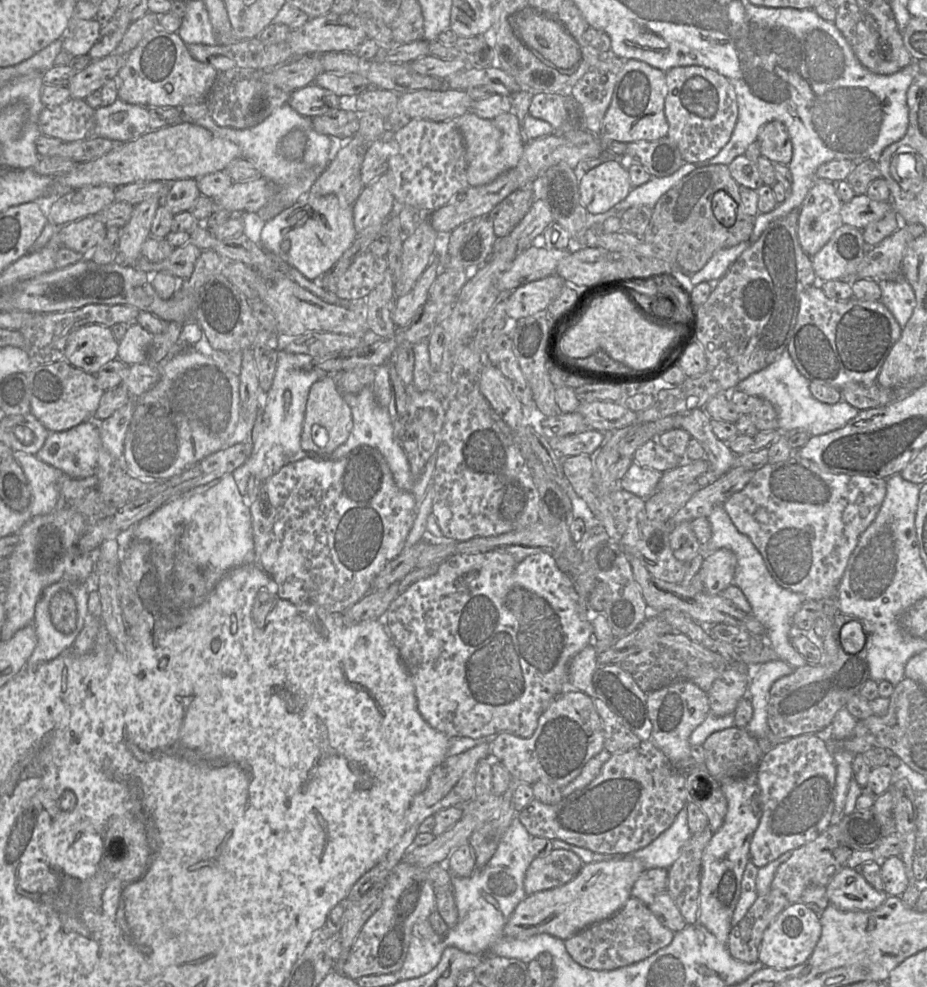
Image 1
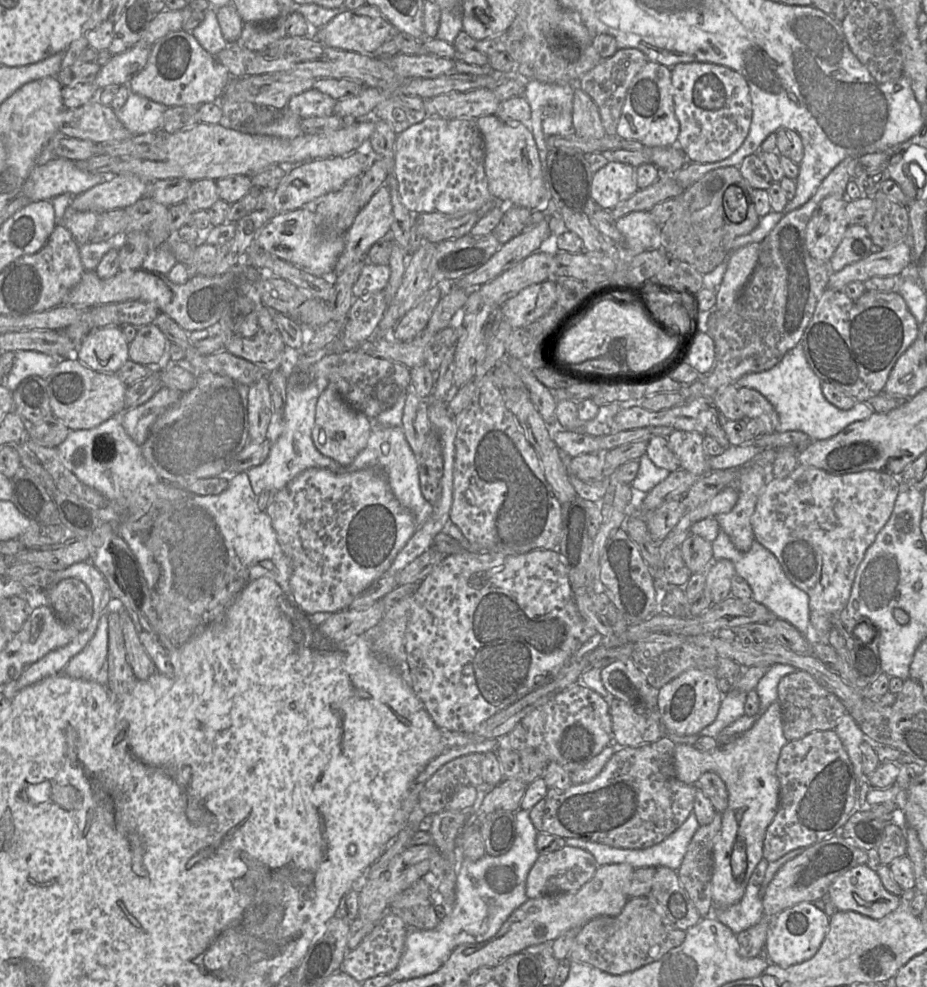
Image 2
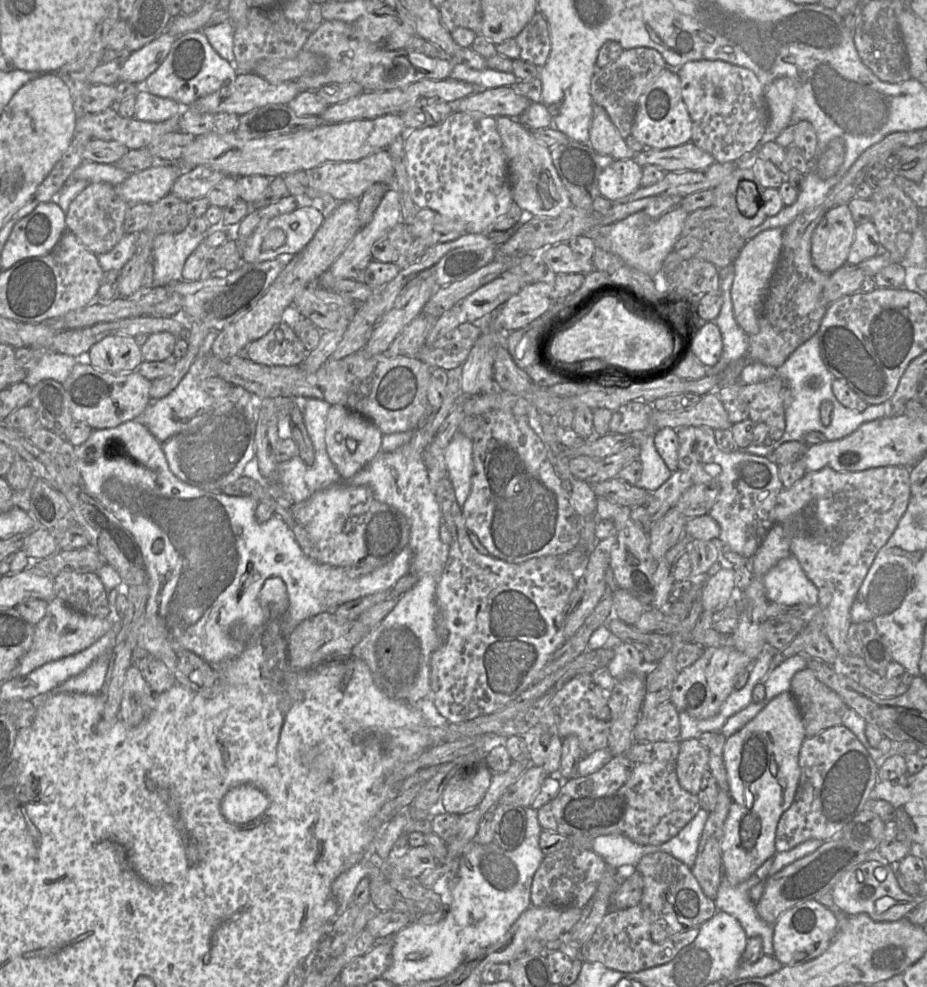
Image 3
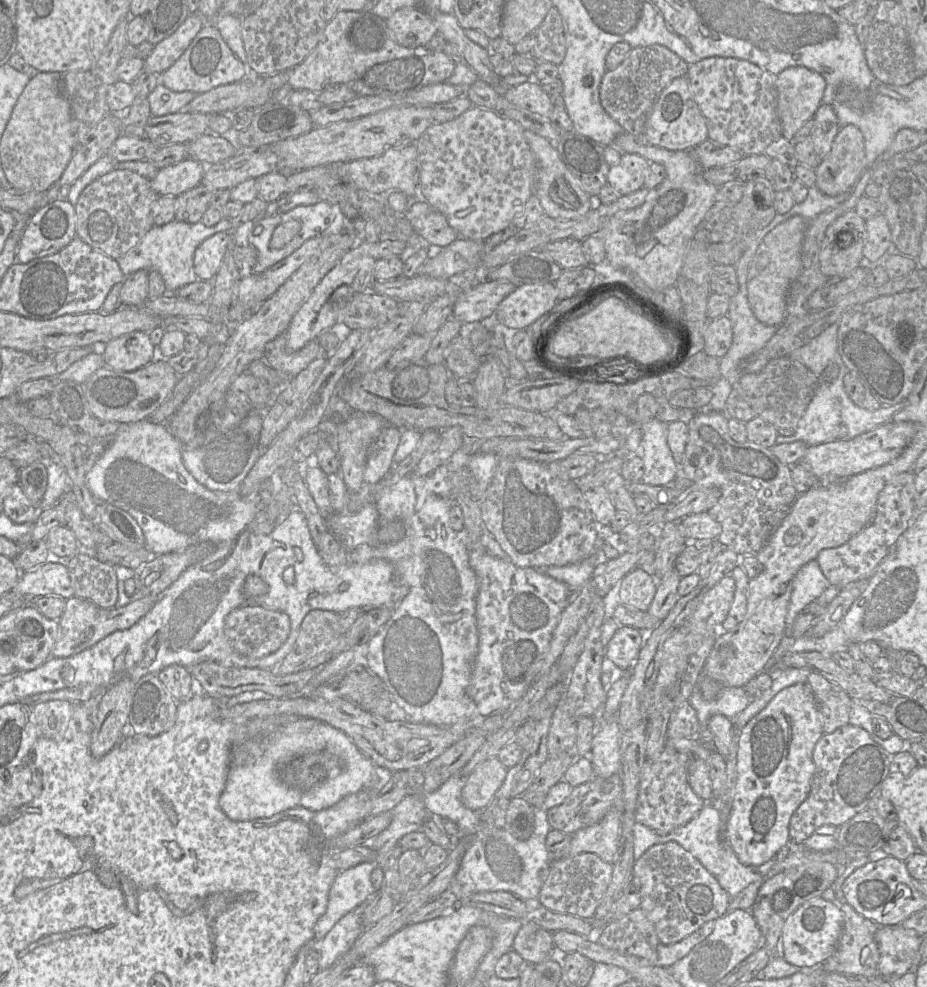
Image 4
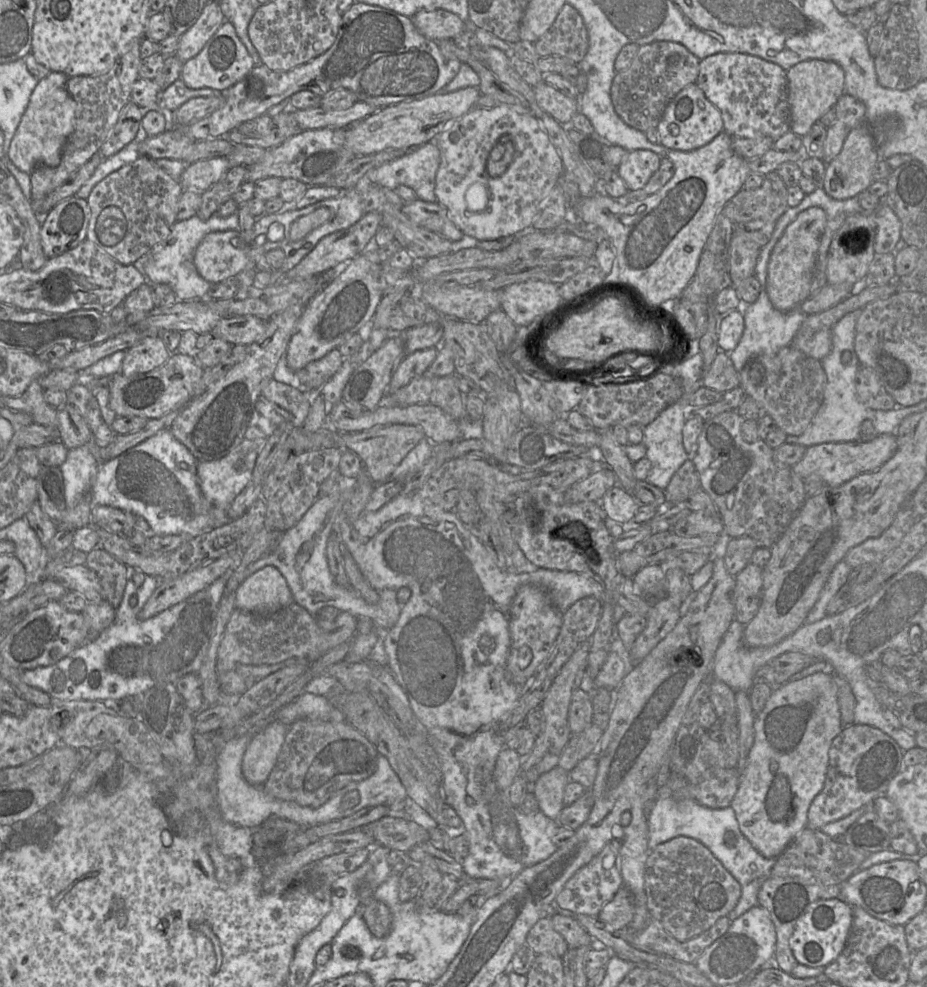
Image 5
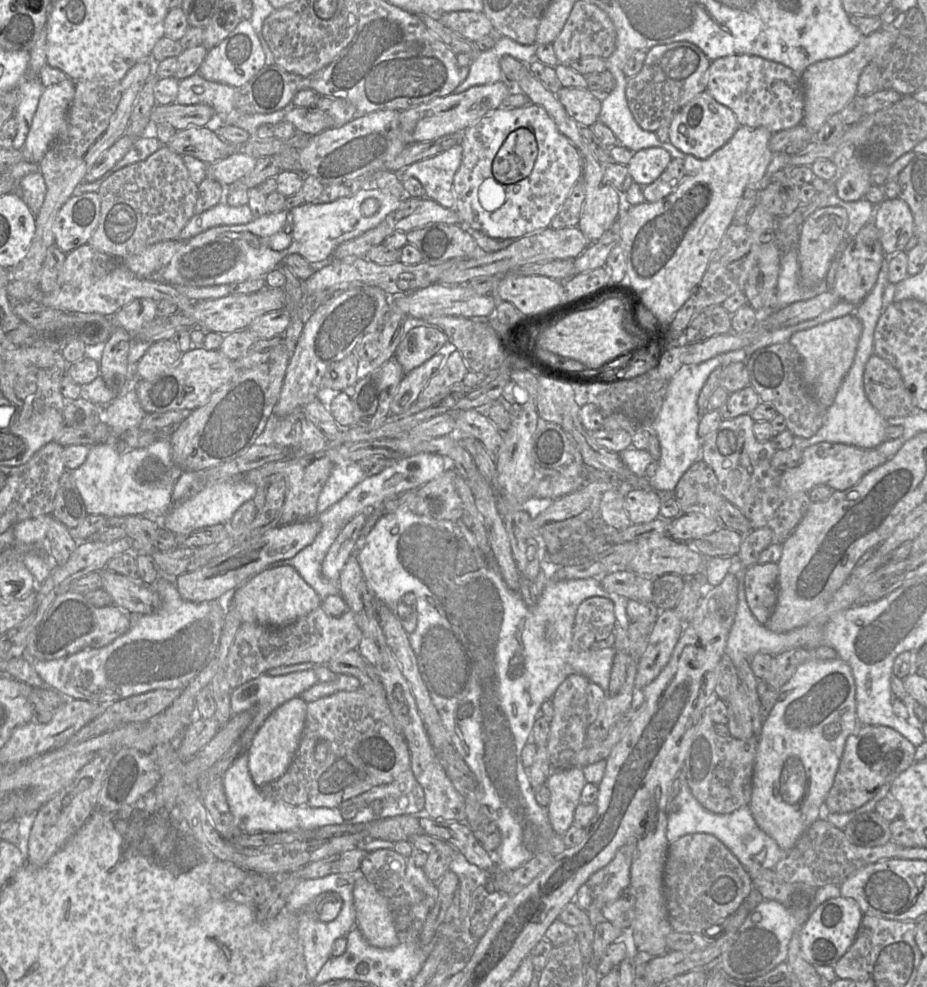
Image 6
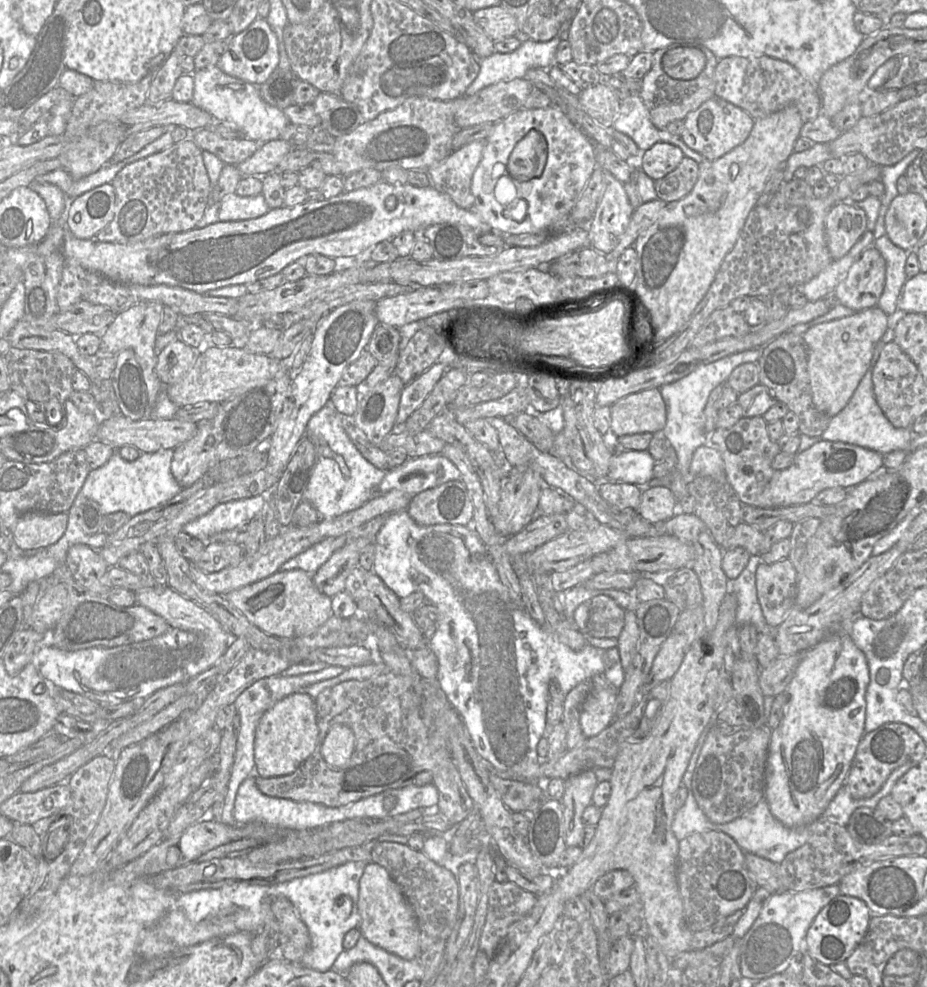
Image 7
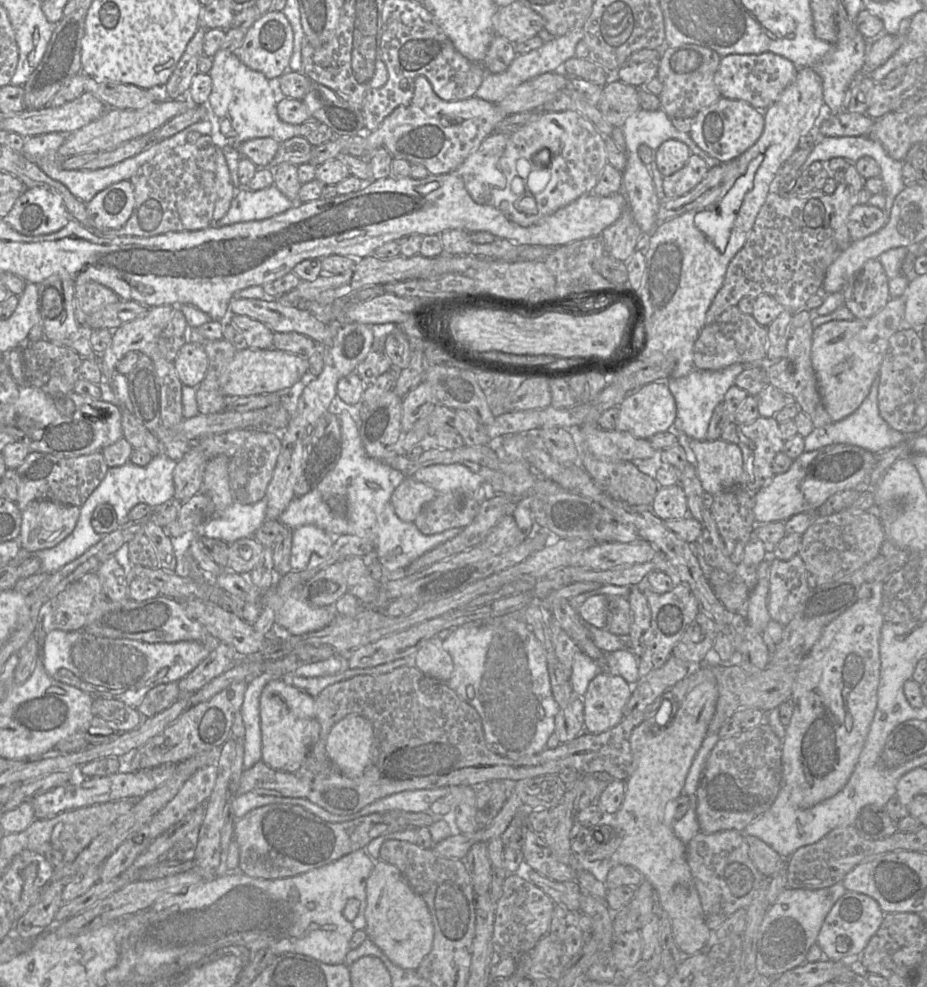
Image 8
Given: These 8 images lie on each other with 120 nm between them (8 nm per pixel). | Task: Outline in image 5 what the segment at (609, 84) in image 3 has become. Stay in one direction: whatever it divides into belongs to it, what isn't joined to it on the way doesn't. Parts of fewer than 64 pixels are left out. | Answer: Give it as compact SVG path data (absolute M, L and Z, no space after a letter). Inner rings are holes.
M659 41L640 45L630 66L616 72L610 96L615 112L630 127L642 132L656 129L665 109L674 97L689 84L696 83L701 59L684 45Z

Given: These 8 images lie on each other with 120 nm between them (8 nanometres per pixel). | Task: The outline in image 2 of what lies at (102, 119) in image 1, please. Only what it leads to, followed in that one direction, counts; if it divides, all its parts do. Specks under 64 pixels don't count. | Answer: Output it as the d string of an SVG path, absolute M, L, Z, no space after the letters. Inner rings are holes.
M130 92L116 116L133 135L143 135L161 129L163 114L167 107L144 96Z

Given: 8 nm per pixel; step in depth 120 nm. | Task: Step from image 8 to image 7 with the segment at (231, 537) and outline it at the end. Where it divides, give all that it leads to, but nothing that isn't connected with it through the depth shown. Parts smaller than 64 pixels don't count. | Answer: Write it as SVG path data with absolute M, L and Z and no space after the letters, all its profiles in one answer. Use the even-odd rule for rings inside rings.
M262 495L221 503L207 514L185 524L182 531L208 542L220 531L241 527L255 516L262 516L264 505Z

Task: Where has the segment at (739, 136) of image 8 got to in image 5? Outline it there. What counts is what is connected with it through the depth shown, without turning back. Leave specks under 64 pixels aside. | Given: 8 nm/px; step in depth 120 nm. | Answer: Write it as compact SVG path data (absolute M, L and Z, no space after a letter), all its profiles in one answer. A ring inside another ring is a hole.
M696 83L682 89L668 104L656 130L661 145L670 150L693 151L710 143L724 132L724 124L720 110L705 96Z

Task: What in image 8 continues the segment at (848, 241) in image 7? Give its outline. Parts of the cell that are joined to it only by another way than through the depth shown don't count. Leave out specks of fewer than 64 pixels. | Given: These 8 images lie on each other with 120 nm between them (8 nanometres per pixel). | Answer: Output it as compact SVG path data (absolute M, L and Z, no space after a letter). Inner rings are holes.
M856 205L851 210L847 221L851 242L878 232L887 221L888 216L883 210L869 205Z

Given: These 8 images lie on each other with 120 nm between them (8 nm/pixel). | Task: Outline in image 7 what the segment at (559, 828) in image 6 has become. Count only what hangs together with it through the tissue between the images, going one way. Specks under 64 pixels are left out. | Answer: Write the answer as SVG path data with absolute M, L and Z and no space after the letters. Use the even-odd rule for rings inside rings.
M586 770L565 779L565 790L560 799L564 814L564 840L567 846L580 847L584 835L582 814L592 804L598 784L593 770Z

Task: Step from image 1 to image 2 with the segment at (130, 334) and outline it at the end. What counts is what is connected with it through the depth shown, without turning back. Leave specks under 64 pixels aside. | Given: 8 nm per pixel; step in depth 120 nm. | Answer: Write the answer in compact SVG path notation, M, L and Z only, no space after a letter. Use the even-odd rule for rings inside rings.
M152 322L137 327L135 338L128 345L129 360L142 365L158 363L160 370L169 366L171 343Z

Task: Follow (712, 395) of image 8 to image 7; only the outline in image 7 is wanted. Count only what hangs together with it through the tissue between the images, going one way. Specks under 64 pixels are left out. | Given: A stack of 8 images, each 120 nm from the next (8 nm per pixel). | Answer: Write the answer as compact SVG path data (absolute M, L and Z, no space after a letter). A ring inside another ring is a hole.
M753 348L726 356L715 362L699 366L687 376L666 384L660 393L666 405L667 420L661 435L665 437L677 454L675 472L688 475L694 451L709 444L709 435L705 431L704 409L711 391L720 384L726 384L731 372L744 363L755 363L761 355L761 348Z

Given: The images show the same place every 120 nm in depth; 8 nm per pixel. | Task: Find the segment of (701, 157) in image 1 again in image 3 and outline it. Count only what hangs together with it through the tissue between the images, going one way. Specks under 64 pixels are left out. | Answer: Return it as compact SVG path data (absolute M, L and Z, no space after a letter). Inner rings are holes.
M721 60L690 61L672 69L677 70L682 98L692 121L691 143L709 153L717 163L737 162L750 155L759 145L769 121L765 87L755 73Z

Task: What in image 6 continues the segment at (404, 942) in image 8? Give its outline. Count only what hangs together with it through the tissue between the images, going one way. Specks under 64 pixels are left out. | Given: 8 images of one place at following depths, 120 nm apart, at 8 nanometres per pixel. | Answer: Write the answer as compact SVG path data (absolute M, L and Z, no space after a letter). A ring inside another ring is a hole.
M364 876L354 885L355 927L374 947L388 949L400 944L386 898Z

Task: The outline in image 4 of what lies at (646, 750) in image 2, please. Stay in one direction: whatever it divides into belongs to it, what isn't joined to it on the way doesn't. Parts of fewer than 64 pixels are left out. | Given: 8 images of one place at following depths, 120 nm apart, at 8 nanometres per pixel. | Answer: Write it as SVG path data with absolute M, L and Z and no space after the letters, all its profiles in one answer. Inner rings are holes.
M667 738L660 756L644 765L640 776L640 787L635 812L636 823L644 824L659 834L668 834L688 823L706 805L706 801L694 793L688 783L686 767L693 757L707 761L712 748L700 739ZM619 774L607 778L592 777L589 781L574 786L570 795L558 806L547 810L552 829L569 834L598 823L609 811L622 806L623 786Z

